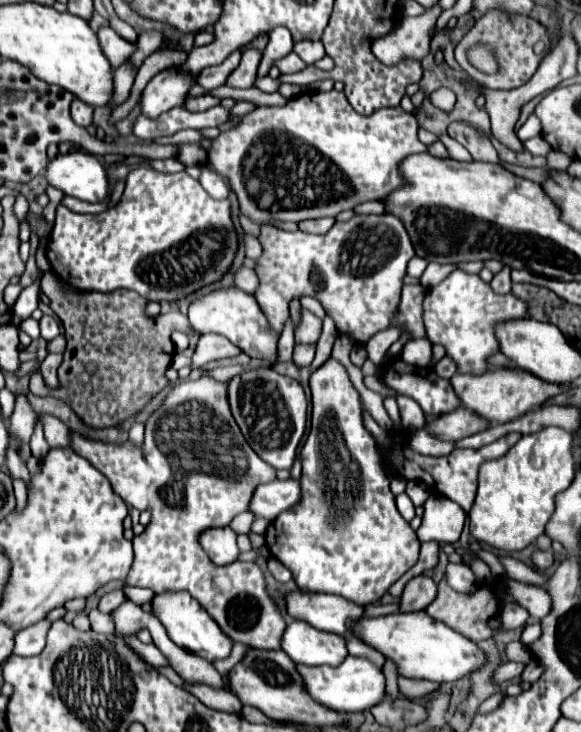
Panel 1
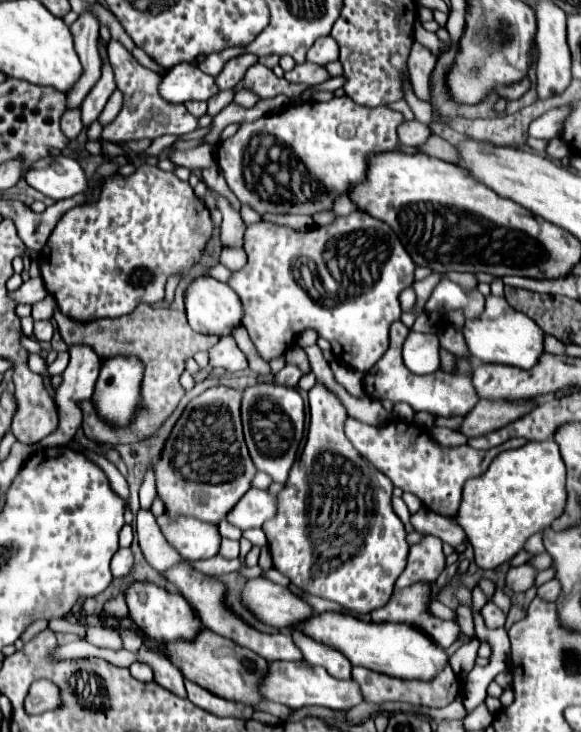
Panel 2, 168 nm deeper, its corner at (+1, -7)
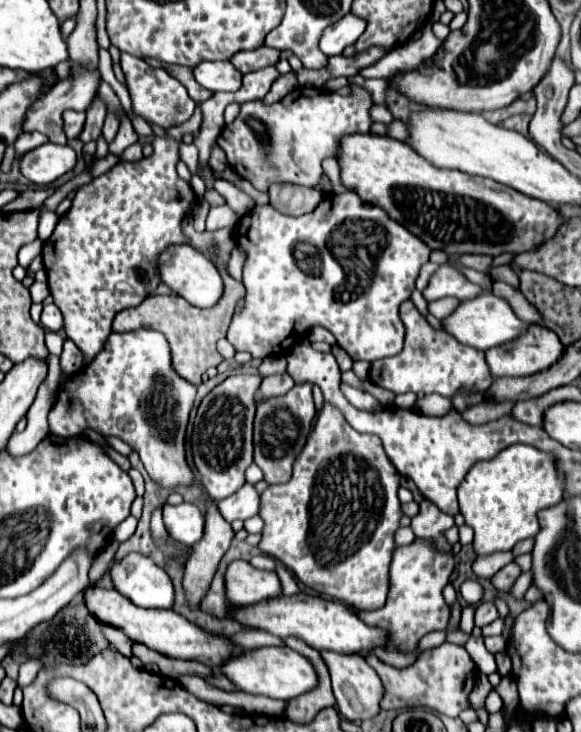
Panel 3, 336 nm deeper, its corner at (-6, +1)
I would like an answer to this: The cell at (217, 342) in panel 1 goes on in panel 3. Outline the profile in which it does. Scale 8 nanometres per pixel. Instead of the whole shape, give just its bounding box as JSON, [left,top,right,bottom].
[226,191,430,361]

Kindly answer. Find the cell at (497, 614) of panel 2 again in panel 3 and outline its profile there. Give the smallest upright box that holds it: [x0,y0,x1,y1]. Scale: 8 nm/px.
[476,603,498,627]

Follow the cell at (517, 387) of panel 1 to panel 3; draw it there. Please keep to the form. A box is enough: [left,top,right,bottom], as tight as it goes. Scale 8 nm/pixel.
[486,325,564,377]

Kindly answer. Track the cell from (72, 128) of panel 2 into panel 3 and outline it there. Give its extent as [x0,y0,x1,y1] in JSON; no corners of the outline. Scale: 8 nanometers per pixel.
[64,111,84,139]

